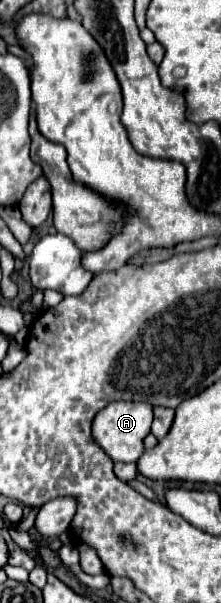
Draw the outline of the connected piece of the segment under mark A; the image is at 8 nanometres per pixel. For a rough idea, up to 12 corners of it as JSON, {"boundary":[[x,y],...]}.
{"boundary":[[111,402],[93,420],[113,462],[137,462],[151,432],[149,402]]}

